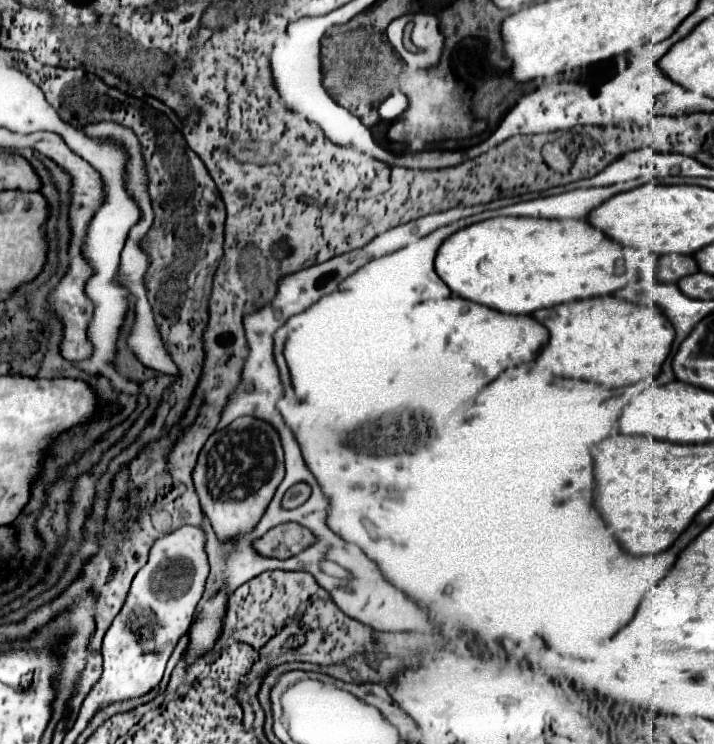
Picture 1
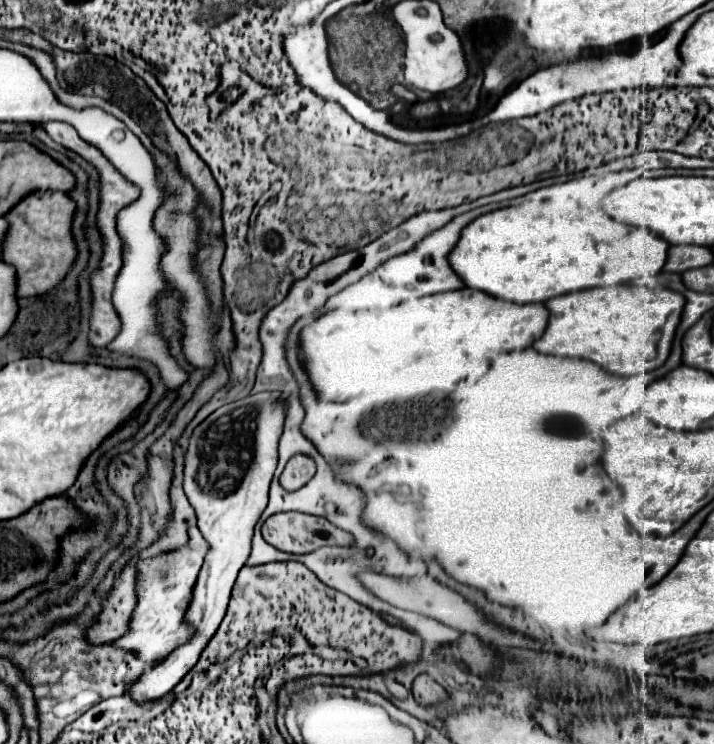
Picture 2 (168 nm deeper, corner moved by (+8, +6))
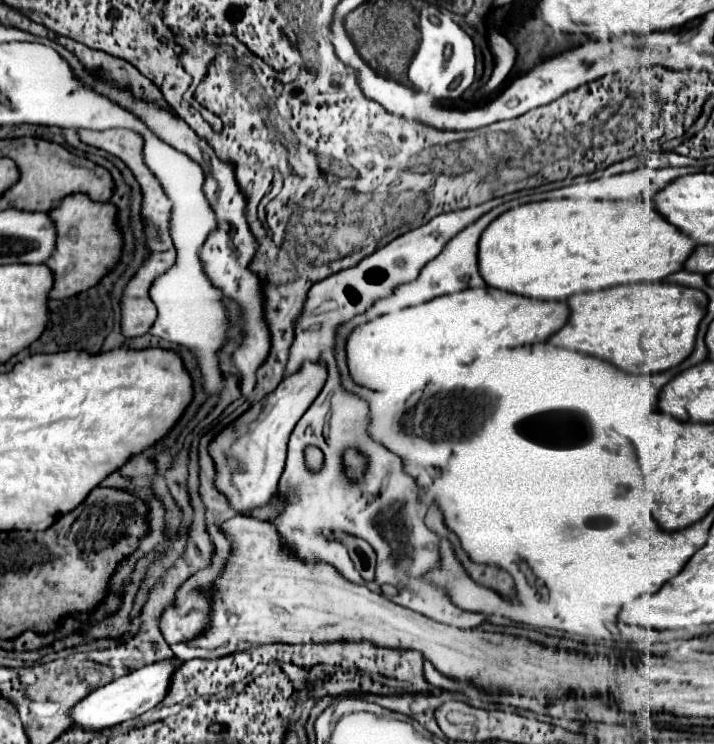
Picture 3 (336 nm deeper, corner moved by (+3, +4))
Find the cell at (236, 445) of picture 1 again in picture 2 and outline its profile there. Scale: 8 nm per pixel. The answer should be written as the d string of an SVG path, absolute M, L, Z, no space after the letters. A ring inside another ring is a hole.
M256 393L228 403L206 417L190 437L184 465L184 491L208 543L208 553L184 617L184 623L194 627L194 633L190 641L174 649L164 661L142 673L128 691L136 701L158 699L178 685L198 663L200 653L224 619L236 575L250 555L254 525L266 509L270 481L278 463L278 439L284 423L284 409L278 403L278 397L278 393Z

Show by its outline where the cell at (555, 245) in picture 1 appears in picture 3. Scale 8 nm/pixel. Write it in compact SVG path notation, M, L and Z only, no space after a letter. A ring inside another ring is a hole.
M547 199L519 205L499 215L481 235L479 241L479 269L487 285L509 293L565 301L575 293L599 291L623 283L661 281L667 275L683 269L681 263L689 259L695 241L683 231L675 229L657 213L651 201L583 201L583 199Z

